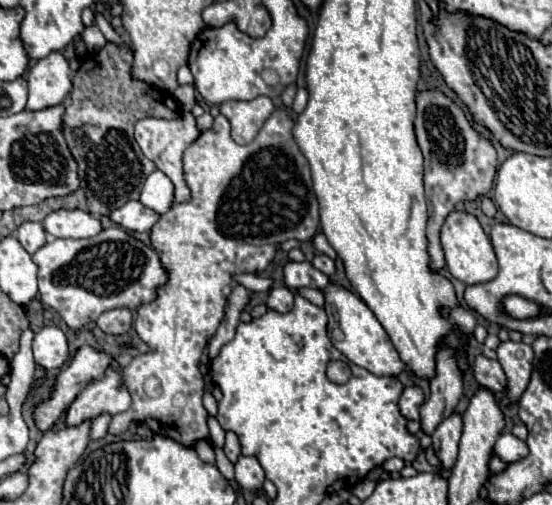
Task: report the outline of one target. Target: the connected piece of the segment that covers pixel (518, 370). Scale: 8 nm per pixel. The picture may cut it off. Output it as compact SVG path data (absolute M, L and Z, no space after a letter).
M502 342L498 346L498 362L506 372L508 390L504 394L504 404L516 402L530 382L532 372L532 348L524 342Z

